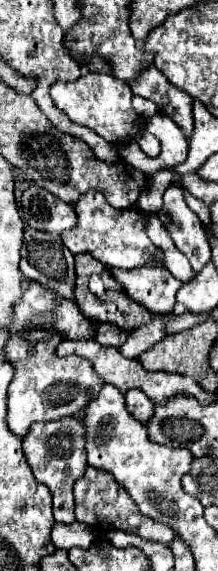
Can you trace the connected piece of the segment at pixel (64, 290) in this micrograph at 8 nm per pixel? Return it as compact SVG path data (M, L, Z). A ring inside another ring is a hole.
M32 243L30 261L20 261L20 271L26 279L56 291L64 299L74 301L74 255L56 243Z

